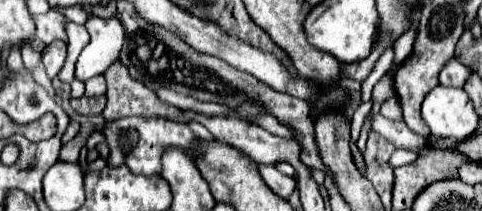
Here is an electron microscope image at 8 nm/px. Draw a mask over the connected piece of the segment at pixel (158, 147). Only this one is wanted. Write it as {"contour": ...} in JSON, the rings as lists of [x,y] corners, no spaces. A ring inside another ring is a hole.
{"contour":[[[130,116],[130,118],[122,118],[116,122],[106,122],[102,132],[106,138],[106,144],[110,148],[110,156],[108,156],[108,166],[120,166],[120,162],[124,162],[126,158],[120,156],[120,148],[118,148],[118,132],[122,128],[136,128],[140,134],[140,140],[136,144],[136,174],[142,176],[152,176],[152,174],[160,174],[160,156],[162,150],[166,146],[182,146],[182,148],[192,148],[192,142],[196,140],[196,136],[190,132],[188,126],[180,124],[180,122],[172,122],[172,120],[162,120],[162,118],[138,118],[138,116]]]}

